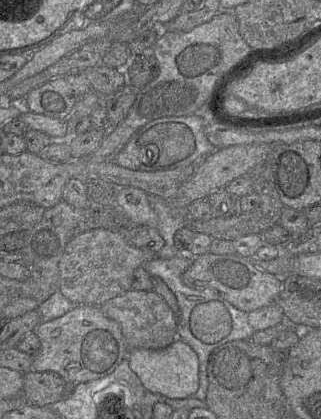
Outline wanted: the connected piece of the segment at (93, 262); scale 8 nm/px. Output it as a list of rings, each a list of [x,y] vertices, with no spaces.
[[[105,228],[84,230],[69,241],[59,262],[58,291],[75,305],[101,307],[108,300],[131,290],[134,271],[156,255],[130,245],[118,230]]]

